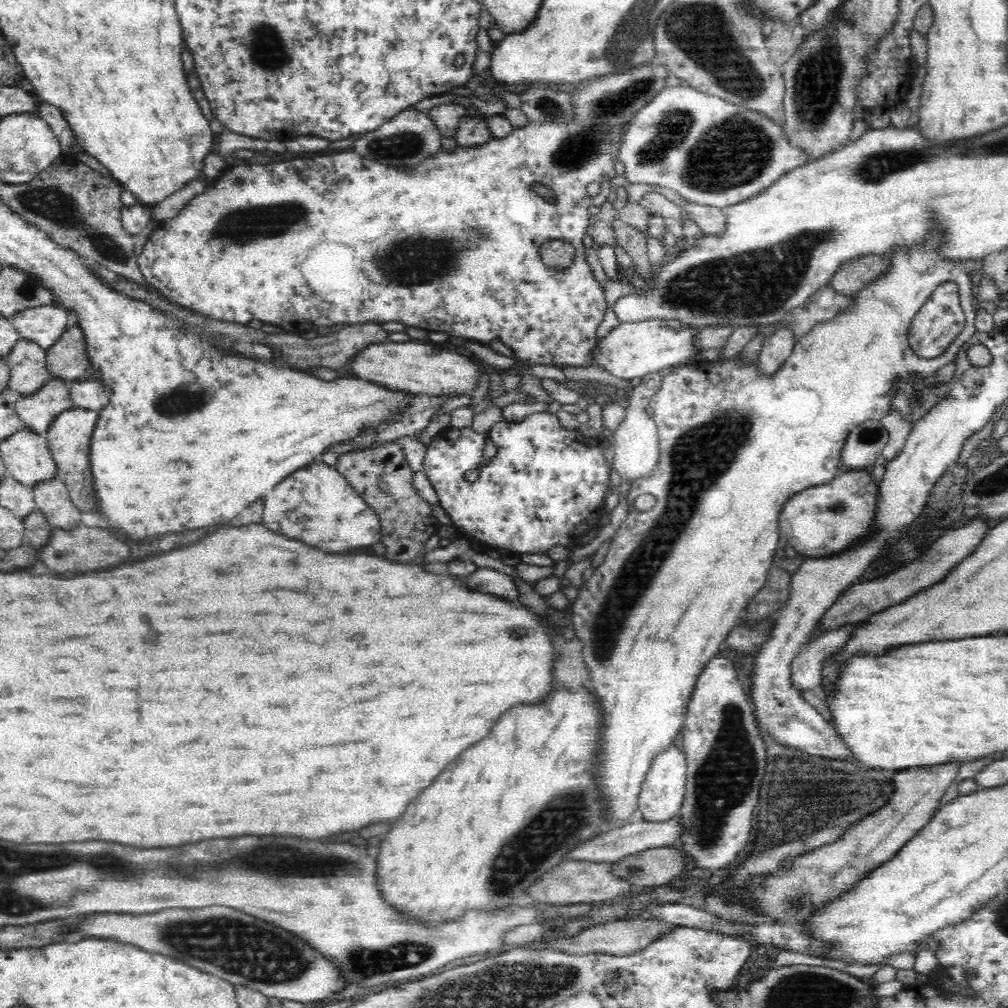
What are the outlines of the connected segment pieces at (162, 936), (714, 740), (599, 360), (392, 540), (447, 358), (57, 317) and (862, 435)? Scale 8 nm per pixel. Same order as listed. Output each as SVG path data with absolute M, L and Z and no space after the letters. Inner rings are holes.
M212 906L182 910L174 908L168 912L144 914L144 916L94 916L92 920L76 922L76 930L65 942L74 943L86 938L100 940L128 940L150 952L164 952L166 956L180 956L180 961L212 972L233 985L251 988L270 998L294 1000L294 1002L324 1002L330 996L344 990L344 976L338 964L324 958L302 938L292 932L274 926L254 916L232 910L232 908Z
M725 651L711 658L697 678L684 712L682 727L682 745L680 749L687 760L687 783L685 784L684 802L681 804L676 819L681 820L683 831L680 832L682 852L690 862L702 870L720 870L732 864L740 852L750 842L754 810L758 806L760 790L767 767L767 748L764 746L763 733L758 728L758 721L752 704L748 704L746 693L737 682L737 674L730 657Z
M650 319L620 323L614 327L592 352L592 365L597 364L609 373L632 380L659 372L662 368L693 362L698 355L698 336L702 328L678 320Z
M396 443L370 447L363 452L340 454L336 470L361 496L379 518L380 544L386 549L386 560L410 564L425 551L426 542L441 526L433 515L433 508L416 492L412 478L415 471L406 462L404 449Z
M415 341L374 343L364 347L352 356L352 374L371 383L384 384L397 391L420 393L427 396L458 396L472 394L486 366L452 351L434 352L434 346ZM483 366L484 370L478 371Z
M46 305L16 312L9 321L21 339L31 340L48 349L68 329L68 315L63 308Z
M871 419L858 424L848 435L847 444L844 444L843 454L840 456L841 468L851 470L872 467L888 440L889 433L880 420Z

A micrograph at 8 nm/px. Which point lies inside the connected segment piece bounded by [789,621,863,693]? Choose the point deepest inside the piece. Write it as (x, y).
(805, 670)

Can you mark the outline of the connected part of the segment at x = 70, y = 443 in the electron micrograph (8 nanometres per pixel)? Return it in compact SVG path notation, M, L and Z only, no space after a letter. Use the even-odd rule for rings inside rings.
M74 407L58 416L47 432L49 450L56 463L59 478L68 487L72 502L81 512L98 512L95 478L90 464L92 435L98 422L98 411L84 411Z

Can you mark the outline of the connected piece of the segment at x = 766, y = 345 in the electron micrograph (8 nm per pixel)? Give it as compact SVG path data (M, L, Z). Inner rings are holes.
M780 325L763 342L760 351L760 372L773 375L792 354L796 343L792 329L788 325Z

